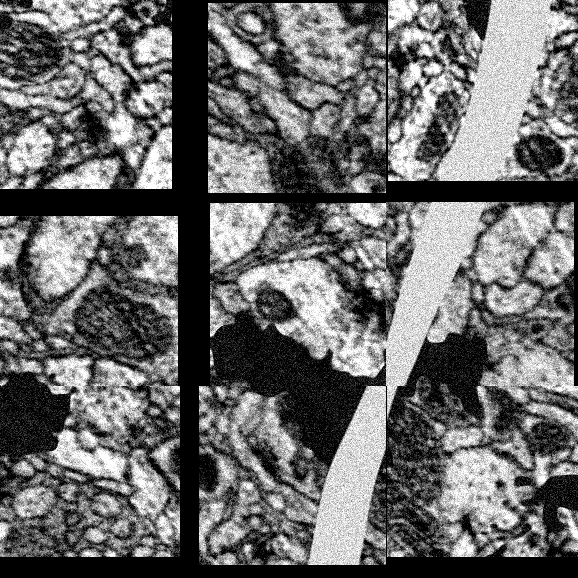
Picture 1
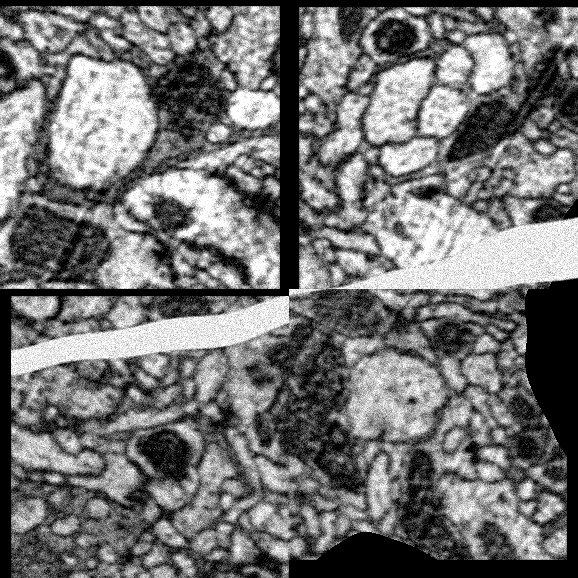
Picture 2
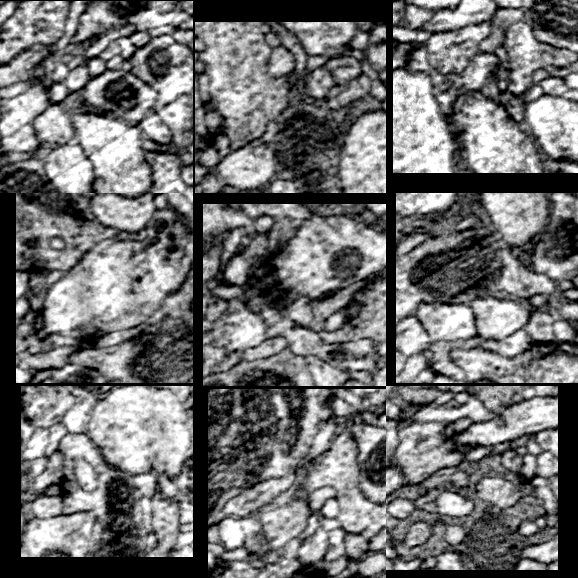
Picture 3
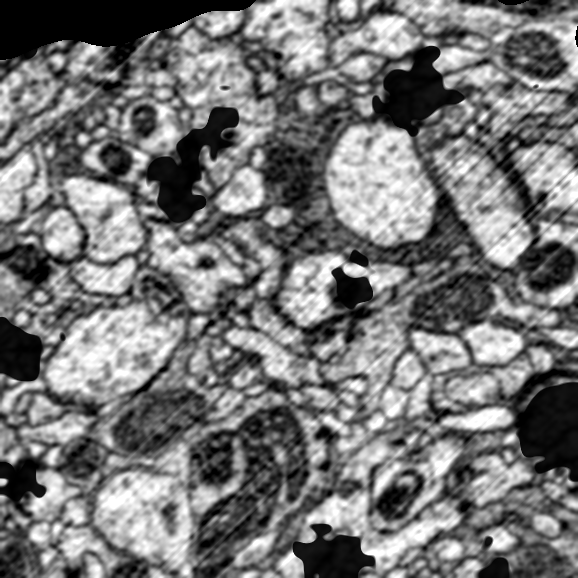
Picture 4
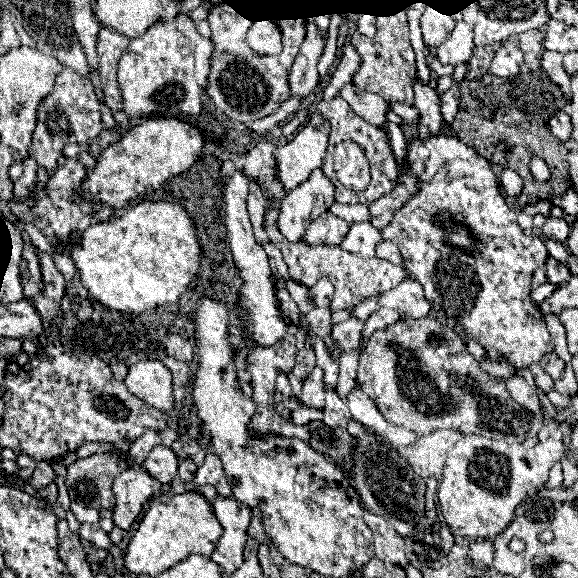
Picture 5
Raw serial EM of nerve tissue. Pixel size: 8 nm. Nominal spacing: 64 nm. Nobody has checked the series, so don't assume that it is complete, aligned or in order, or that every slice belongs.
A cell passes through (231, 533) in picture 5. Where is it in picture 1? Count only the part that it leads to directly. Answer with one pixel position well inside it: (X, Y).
(523, 297)

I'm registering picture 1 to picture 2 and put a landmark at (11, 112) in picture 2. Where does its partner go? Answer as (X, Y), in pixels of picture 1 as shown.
(90, 167)

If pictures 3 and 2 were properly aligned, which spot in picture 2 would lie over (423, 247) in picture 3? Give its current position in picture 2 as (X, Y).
(89, 213)

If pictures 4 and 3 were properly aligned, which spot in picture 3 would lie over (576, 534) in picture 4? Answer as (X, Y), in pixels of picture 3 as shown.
(529, 503)

